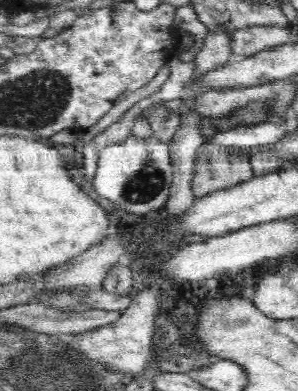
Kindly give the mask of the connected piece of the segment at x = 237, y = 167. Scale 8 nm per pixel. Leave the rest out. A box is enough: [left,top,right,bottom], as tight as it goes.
[191,142,252,198]

